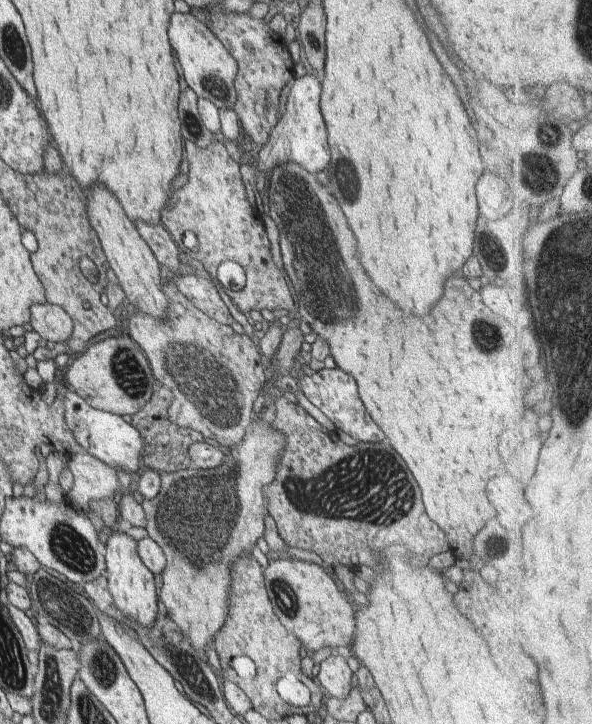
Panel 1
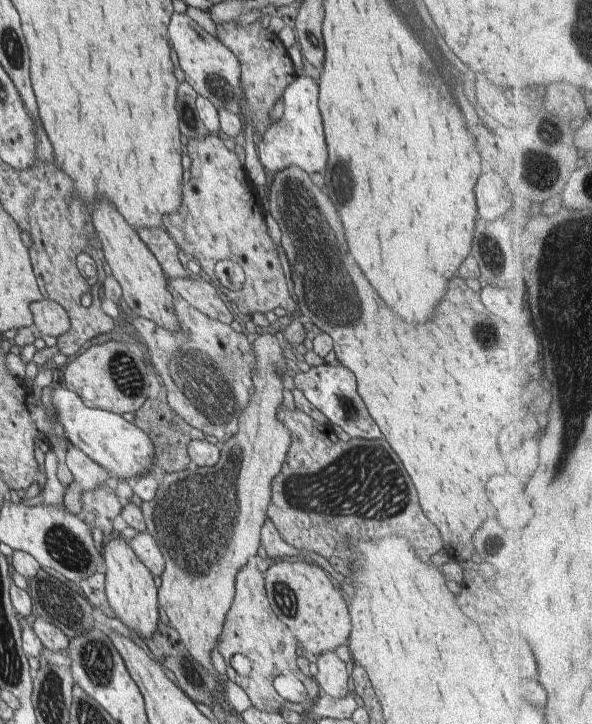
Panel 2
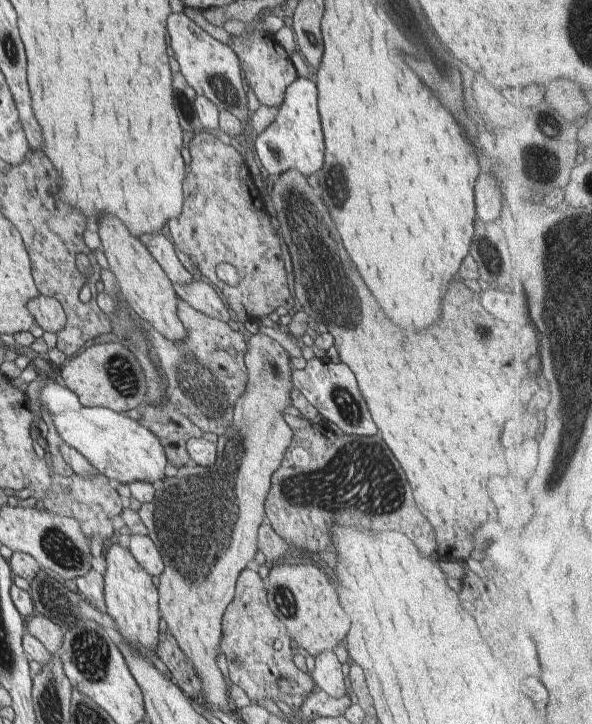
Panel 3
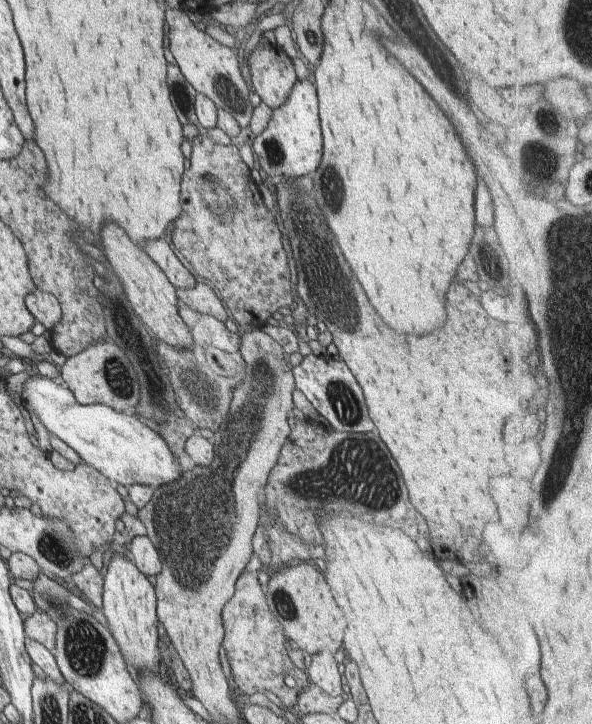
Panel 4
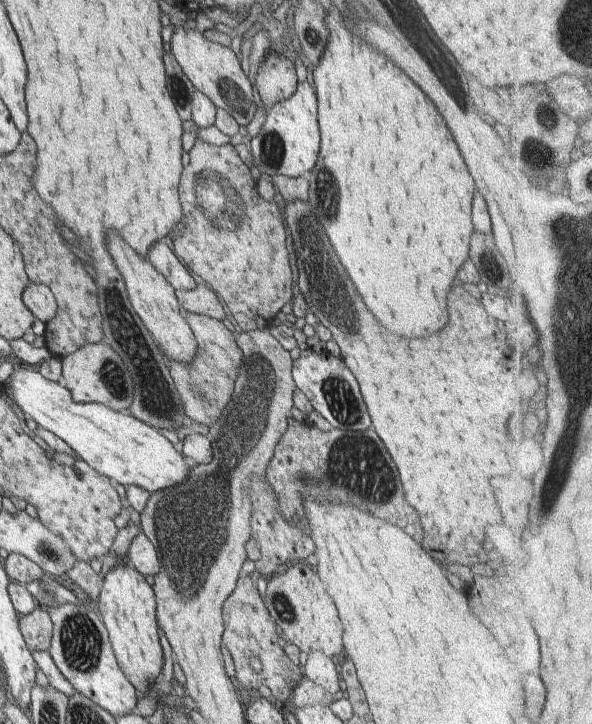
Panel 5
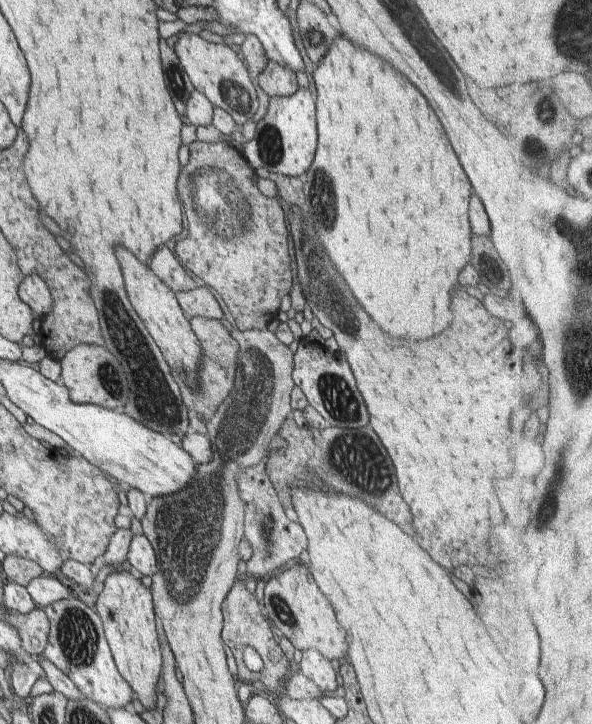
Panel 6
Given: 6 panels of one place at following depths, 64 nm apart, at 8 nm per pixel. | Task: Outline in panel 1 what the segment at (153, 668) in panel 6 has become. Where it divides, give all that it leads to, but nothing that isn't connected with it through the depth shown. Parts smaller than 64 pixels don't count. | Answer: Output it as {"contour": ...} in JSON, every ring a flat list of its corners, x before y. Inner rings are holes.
{"contour":[[113,531,105,543,105,563,107,564,106,578,109,591,115,598,115,606,127,617,140,624,140,626,153,627,158,607,157,593,154,585,153,572,142,562,140,558,137,541,127,533]]}

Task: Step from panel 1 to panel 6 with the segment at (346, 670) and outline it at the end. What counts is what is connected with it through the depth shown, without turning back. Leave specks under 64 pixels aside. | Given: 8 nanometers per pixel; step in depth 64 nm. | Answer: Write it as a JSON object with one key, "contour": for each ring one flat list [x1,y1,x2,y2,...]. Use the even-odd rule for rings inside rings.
{"contour":[[308,649,303,652,300,662,301,672,309,676,323,692,340,690,336,683,336,672,330,661,329,658,315,649]]}

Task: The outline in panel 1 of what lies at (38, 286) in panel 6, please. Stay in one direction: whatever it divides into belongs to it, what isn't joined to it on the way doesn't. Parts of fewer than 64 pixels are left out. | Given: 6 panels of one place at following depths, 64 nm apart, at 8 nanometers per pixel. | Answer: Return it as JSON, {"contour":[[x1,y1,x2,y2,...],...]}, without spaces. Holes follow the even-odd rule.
{"contour":[[52,303,33,304,30,307,31,325,48,342,67,342,73,333,71,316]]}

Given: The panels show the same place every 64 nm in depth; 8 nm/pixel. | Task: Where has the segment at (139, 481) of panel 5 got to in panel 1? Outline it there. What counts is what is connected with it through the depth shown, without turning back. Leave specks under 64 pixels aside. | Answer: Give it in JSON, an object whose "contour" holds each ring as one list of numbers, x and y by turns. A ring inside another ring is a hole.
{"contour":[[68,390,65,394,63,406,66,424,84,452,90,453,114,468,119,466,130,474,134,474,140,468,143,438,131,424,110,411,95,409,72,390]]}

